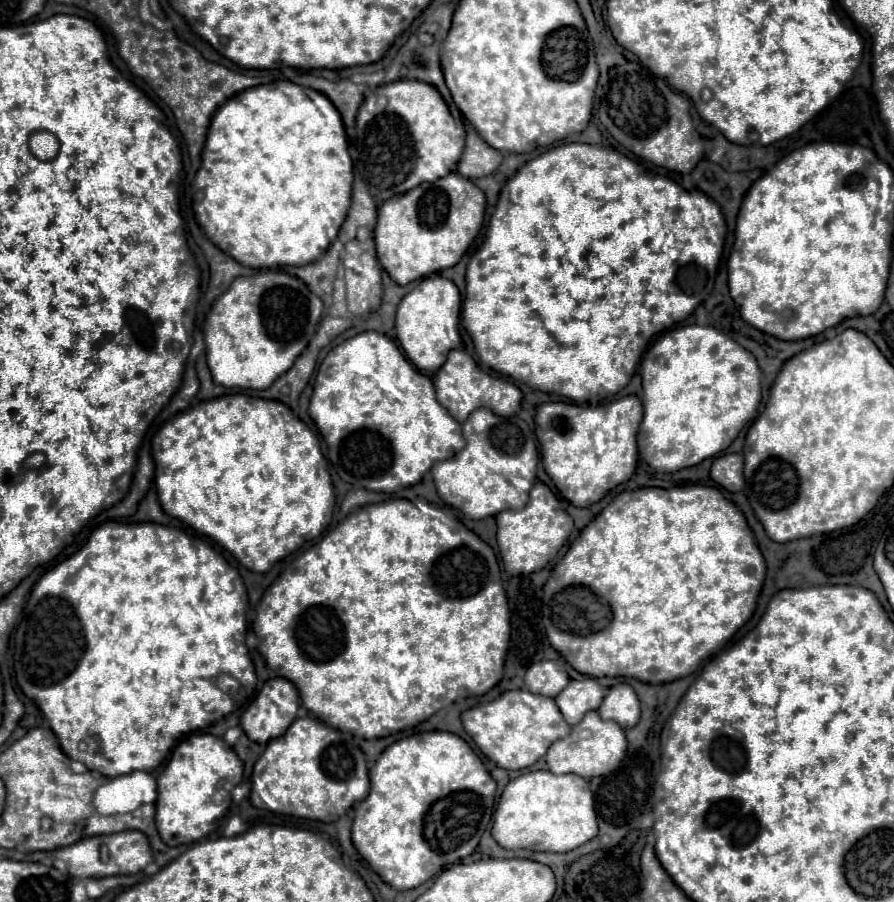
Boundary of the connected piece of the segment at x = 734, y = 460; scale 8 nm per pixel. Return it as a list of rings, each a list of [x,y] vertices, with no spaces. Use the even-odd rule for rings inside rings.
[[[722,454],[712,462],[710,476],[728,492],[740,492],[744,488],[742,468],[744,468],[742,454]]]

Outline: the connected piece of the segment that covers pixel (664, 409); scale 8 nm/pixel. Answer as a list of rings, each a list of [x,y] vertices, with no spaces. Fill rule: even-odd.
[[[692,324],[692,326],[672,328],[672,330],[664,332],[664,334],[660,334],[658,340],[644,354],[640,375],[644,390],[641,393],[643,418],[640,430],[638,430],[638,450],[640,450],[640,456],[644,458],[644,462],[648,466],[652,466],[654,470],[658,470],[658,472],[676,472],[676,470],[682,470],[682,468],[690,468],[690,466],[700,464],[706,458],[712,458],[712,456],[724,452],[736,440],[740,430],[744,426],[748,426],[758,414],[758,406],[760,406],[760,368],[758,368],[754,356],[748,350],[744,350],[738,342],[728,338],[724,332],[720,332],[720,330],[712,328],[712,326],[696,326],[696,324]]]

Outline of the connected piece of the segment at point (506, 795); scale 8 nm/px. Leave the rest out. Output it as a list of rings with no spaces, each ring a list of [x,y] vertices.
[[[548,770],[528,772],[508,782],[494,812],[492,836],[502,848],[528,848],[536,852],[570,852],[598,834],[598,815],[590,782],[576,774],[556,776]]]

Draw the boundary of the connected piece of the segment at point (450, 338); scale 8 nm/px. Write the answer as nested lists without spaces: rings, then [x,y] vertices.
[[[440,273],[424,278],[398,304],[395,320],[396,338],[404,348],[408,360],[419,371],[438,370],[446,362],[448,352],[456,344],[460,344],[460,306],[462,298],[456,284],[448,278],[442,278]]]

